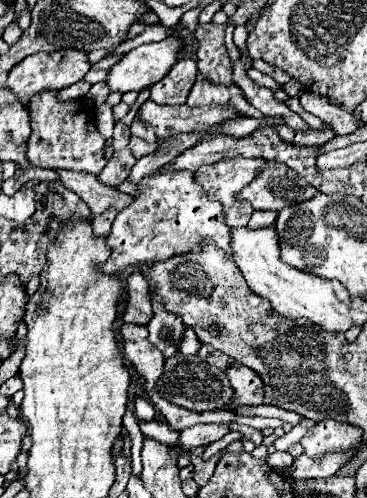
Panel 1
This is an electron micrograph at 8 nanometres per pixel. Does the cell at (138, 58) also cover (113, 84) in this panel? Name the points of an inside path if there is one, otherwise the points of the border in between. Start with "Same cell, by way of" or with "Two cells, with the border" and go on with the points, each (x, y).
Same cell, by way of (122, 68)

